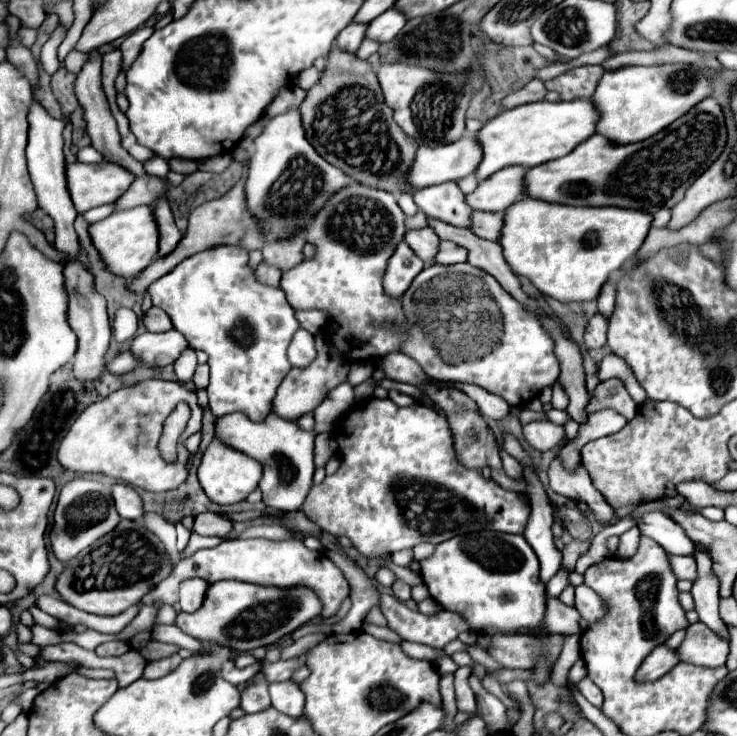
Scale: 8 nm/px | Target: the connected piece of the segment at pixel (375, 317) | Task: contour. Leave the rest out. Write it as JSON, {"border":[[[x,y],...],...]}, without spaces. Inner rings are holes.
{"border":[[[350,185],[342,193],[336,193],[328,205],[312,219],[308,225],[308,243],[316,245],[316,255],[312,259],[304,259],[296,269],[290,269],[282,275],[280,287],[286,293],[288,303],[294,309],[324,309],[330,315],[328,331],[332,335],[332,343],[342,351],[348,361],[362,361],[382,357],[386,353],[400,351],[400,341],[404,337],[406,321],[402,315],[402,305],[398,299],[390,299],[382,289],[382,273],[392,249],[404,239],[406,215],[396,203],[396,195],[382,189],[372,189],[366,185]],[[372,323],[392,323],[392,329],[374,329]]]}

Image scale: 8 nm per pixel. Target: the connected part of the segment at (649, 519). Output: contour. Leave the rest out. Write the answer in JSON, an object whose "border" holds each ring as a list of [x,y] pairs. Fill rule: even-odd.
{"border":[[[654,511],[654,513],[646,513],[640,523],[640,533],[652,537],[656,543],[660,543],[668,553],[672,555],[694,555],[698,549],[708,551],[704,545],[694,543],[686,531],[666,513],[662,511]]]}

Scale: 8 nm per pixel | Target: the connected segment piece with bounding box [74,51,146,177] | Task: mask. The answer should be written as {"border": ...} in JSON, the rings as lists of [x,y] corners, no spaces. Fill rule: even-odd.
{"border":[[[92,51],[92,53],[90,53],[90,61],[84,65],[84,69],[82,69],[82,73],[78,75],[76,85],[74,85],[76,97],[78,97],[78,101],[80,101],[82,109],[84,109],[84,119],[86,119],[86,123],[88,123],[88,129],[86,129],[86,131],[88,131],[88,135],[90,135],[90,139],[92,139],[92,147],[94,147],[96,151],[100,151],[106,161],[112,161],[112,163],[124,167],[124,169],[130,171],[134,177],[142,177],[142,175],[146,175],[144,167],[142,167],[136,159],[132,159],[132,157],[128,155],[128,151],[122,149],[122,145],[120,145],[120,135],[118,135],[118,129],[116,129],[116,121],[114,121],[114,117],[112,117],[112,113],[110,113],[110,107],[108,107],[108,103],[106,103],[106,97],[104,97],[104,93],[102,93],[100,71],[102,71],[102,57],[98,55],[98,51]]]}

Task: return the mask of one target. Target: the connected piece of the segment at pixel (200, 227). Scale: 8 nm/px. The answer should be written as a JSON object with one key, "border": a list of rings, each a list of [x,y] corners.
{"border":[[[244,179],[238,181],[238,185],[234,189],[230,189],[224,197],[196,207],[190,213],[188,229],[186,229],[184,237],[180,239],[178,247],[172,253],[154,259],[144,271],[138,273],[138,277],[132,277],[128,281],[128,289],[136,295],[144,295],[152,281],[156,281],[162,275],[166,275],[168,271],[172,271],[180,261],[184,261],[186,257],[192,257],[194,253],[200,253],[200,251],[206,251],[206,249],[212,249],[218,245],[238,245],[244,251],[264,247],[264,241],[260,241],[260,233],[256,233],[256,229],[252,229],[252,217],[248,217],[248,211],[244,209]]]}

